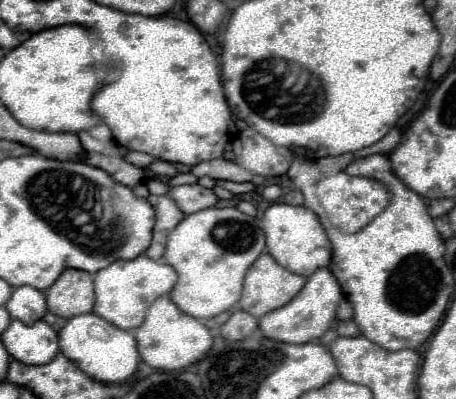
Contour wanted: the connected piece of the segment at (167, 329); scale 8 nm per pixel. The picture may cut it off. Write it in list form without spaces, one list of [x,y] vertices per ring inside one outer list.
[[[160,297],[150,305],[144,323],[136,329],[138,353],[144,363],[160,371],[178,371],[200,361],[212,347],[212,335],[204,323],[182,313],[168,297]]]

